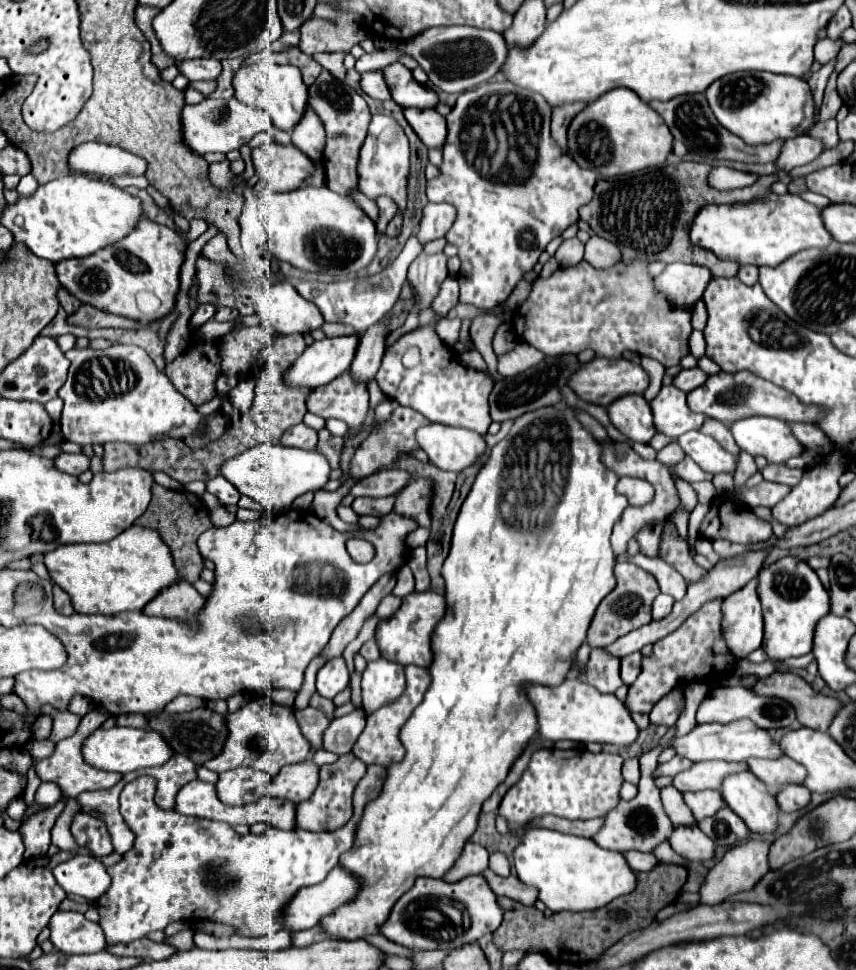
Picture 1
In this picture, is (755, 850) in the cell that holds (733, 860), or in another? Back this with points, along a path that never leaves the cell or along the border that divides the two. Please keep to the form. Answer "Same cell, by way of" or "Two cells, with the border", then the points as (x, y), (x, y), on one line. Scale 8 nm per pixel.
Same cell, by way of (744, 855)

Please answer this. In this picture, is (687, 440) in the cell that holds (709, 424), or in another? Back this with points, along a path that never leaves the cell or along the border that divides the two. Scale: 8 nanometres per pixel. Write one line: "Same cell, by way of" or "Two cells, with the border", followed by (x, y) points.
Two cells, with the border (700, 430), (701, 434), (706, 434), (710, 437), (713, 437), (726, 451), (729, 451), (732, 455), (738, 457)

